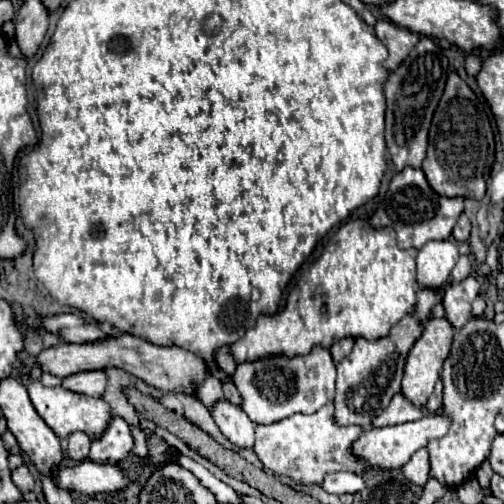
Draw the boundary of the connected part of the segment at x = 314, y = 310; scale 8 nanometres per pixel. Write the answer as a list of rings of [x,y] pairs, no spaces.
[[[348,220],[344,222],[338,232],[328,240],[320,258],[300,276],[298,284],[292,288],[286,300],[286,308],[276,314],[260,314],[256,326],[230,346],[234,360],[240,362],[254,362],[268,356],[300,356],[308,354],[312,346],[330,348],[340,338],[366,338],[378,340],[388,336],[390,328],[408,314],[416,304],[416,290],[420,284],[416,282],[416,250],[400,250],[396,246],[396,232],[392,228],[372,230],[366,220]]]

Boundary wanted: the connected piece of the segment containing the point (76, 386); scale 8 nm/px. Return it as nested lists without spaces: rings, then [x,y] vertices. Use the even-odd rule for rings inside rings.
[[[102,370],[78,372],[78,374],[66,376],[62,380],[62,388],[72,390],[72,392],[80,392],[86,396],[102,396],[104,386],[106,386],[106,374]]]

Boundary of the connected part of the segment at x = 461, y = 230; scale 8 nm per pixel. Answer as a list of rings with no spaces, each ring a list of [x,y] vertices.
[[[462,214],[462,216],[458,218],[452,234],[454,234],[454,238],[456,238],[458,242],[466,242],[466,240],[468,240],[468,236],[470,236],[470,220],[468,220],[466,214]]]

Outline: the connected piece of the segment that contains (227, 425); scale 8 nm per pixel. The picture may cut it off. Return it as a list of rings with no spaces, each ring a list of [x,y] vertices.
[[[228,400],[216,402],[212,410],[212,418],[218,424],[220,432],[238,448],[254,446],[254,428],[256,424],[246,416],[246,412]]]

